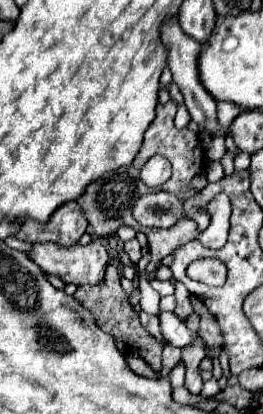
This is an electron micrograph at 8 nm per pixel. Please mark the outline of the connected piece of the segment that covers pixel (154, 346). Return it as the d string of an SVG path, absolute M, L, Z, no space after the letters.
M113 265L107 267L105 281L103 281L101 285L93 285L93 287L83 285L83 287L79 287L79 289L75 291L73 297L93 313L97 325L99 325L103 331L107 331L109 335L113 335L113 339L117 341L119 351L121 351L125 357L127 357L127 355L139 355L139 357L143 357L143 359L151 365L153 371L157 371L157 373L161 371L161 351L163 351L163 343L157 341L155 337L151 337L149 331L141 325L139 315L137 315L135 309L131 307L129 297L127 297L127 293L125 293L123 287L121 287L121 275L119 275L119 271L117 271Z

